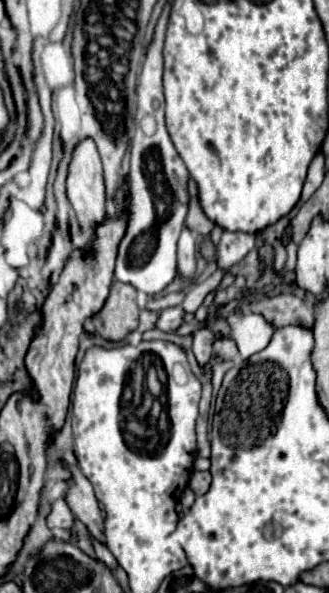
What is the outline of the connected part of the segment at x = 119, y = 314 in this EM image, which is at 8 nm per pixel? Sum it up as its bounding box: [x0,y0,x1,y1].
[93,281,139,341]

